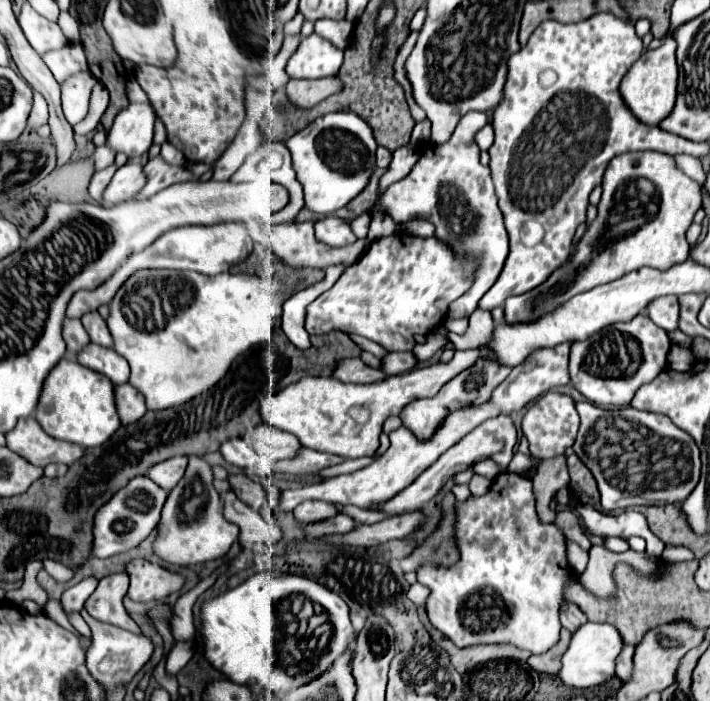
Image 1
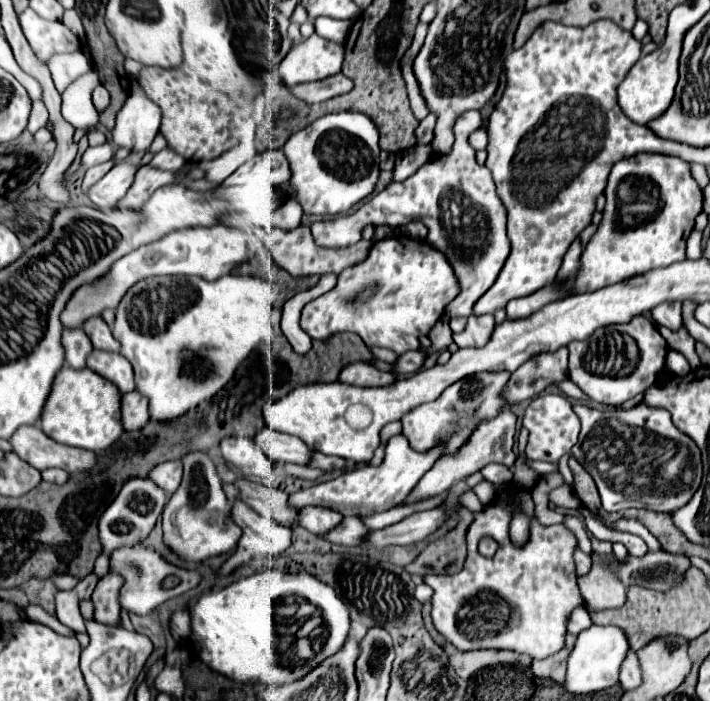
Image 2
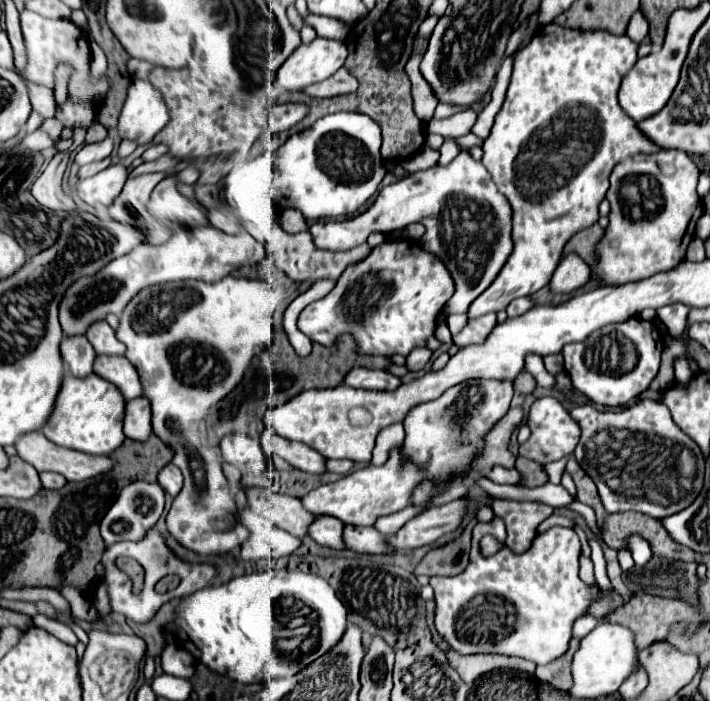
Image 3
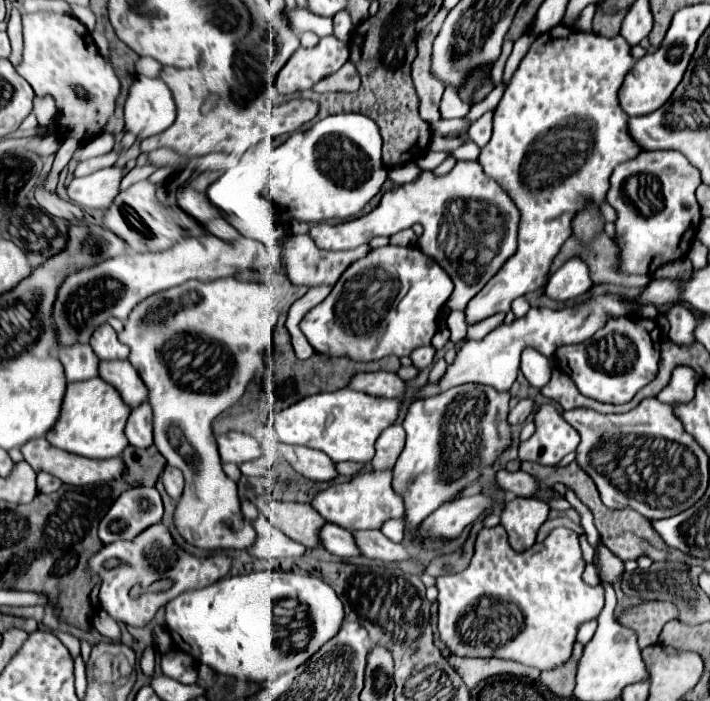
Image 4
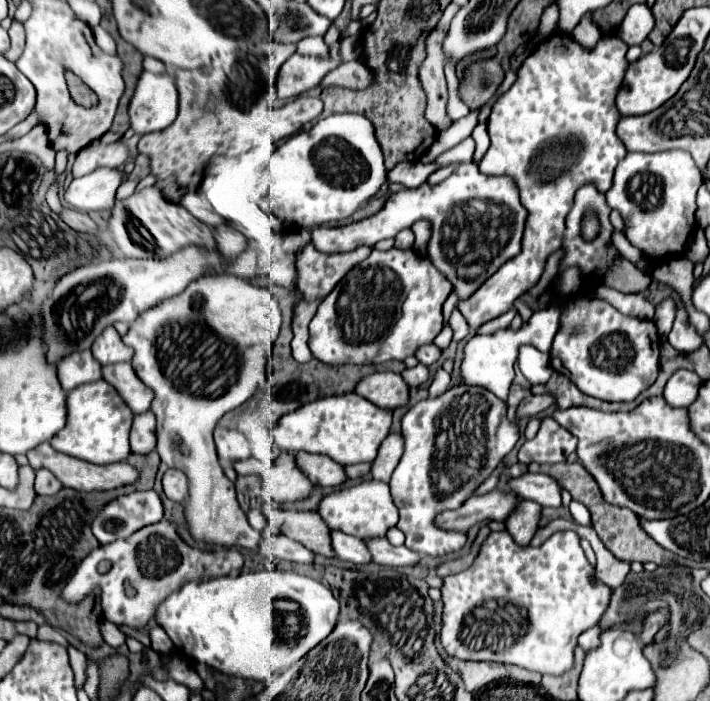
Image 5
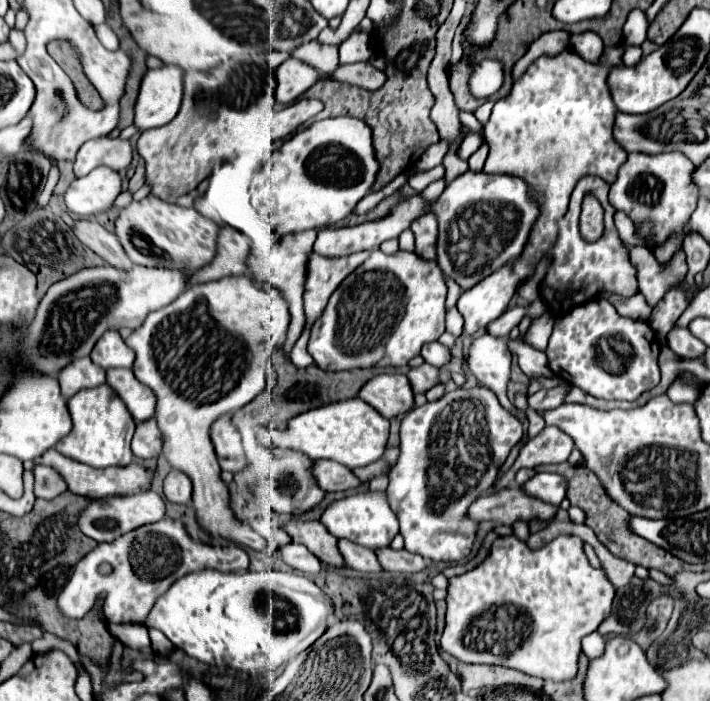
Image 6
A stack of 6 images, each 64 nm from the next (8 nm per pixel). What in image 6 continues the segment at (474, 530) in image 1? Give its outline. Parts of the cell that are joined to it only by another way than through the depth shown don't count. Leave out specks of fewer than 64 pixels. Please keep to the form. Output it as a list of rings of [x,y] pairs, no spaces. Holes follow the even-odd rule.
[[[504,536],[494,542],[490,556],[478,568],[450,578],[446,628],[440,646],[460,662],[498,664],[542,680],[566,682],[578,672],[582,638],[596,632],[602,620],[610,616],[614,596],[614,584],[604,570],[590,566],[578,536],[558,536],[540,550],[530,550],[516,536]]]

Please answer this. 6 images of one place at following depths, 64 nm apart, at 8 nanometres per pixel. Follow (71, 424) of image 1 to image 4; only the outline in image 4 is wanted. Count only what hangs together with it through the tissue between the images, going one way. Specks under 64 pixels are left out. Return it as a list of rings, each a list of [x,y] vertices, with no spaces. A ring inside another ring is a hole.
[[[94,378],[90,382],[74,382],[74,386],[66,388],[64,404],[62,404],[62,418],[58,426],[50,430],[46,440],[66,452],[92,458],[92,460],[108,460],[122,456],[124,448],[128,446],[128,438],[124,434],[126,422],[130,416],[130,408],[122,402],[118,390],[104,382],[102,378]]]

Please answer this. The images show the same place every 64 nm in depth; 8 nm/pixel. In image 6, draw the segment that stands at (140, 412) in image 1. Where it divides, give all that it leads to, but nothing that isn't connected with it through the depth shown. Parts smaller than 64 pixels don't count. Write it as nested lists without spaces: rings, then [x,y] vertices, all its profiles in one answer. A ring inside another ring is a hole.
[[[156,420],[142,422],[136,426],[136,434],[132,440],[132,452],[136,458],[150,460],[160,458],[162,454],[162,432],[156,426]]]

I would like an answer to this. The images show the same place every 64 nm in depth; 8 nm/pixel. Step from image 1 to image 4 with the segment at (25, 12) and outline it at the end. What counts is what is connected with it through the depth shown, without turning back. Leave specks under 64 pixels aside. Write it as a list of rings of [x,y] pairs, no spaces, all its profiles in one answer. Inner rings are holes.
[[[40,10],[22,16],[24,26],[24,56],[16,66],[18,74],[34,88],[36,96],[52,96],[56,102],[56,126],[58,136],[78,142],[88,142],[90,138],[102,134],[110,116],[114,114],[114,104],[120,94],[120,80],[114,72],[110,60],[102,58],[86,26],[66,14]],[[74,86],[84,86],[90,90],[90,100],[80,100]]]

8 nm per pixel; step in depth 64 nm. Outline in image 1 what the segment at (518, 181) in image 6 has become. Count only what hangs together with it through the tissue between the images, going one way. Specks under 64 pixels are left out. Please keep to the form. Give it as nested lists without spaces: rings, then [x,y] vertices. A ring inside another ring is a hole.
[[[468,112],[460,118],[450,142],[442,146],[420,146],[420,162],[412,168],[412,172],[404,180],[388,186],[376,200],[374,210],[368,210],[370,214],[390,214],[396,224],[404,224],[414,218],[429,220],[436,228],[434,236],[440,242],[446,242],[458,258],[478,260],[472,286],[450,304],[448,318],[468,318],[478,308],[478,300],[494,286],[508,256],[508,234],[504,228],[504,216],[498,210],[490,170],[478,162],[480,150],[474,142],[474,134],[484,124],[484,112]],[[326,216],[314,224],[318,242],[324,242],[328,246],[348,246],[356,242],[356,236],[350,228],[352,218],[334,218]]]

